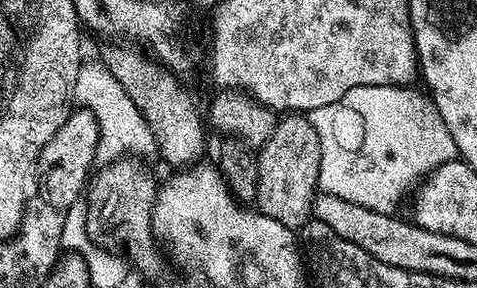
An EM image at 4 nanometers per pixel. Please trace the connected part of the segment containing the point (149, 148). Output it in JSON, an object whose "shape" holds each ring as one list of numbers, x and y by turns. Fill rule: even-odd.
{"shape":[[83,61,80,72,74,81,73,97,77,101,79,98,82,101,79,103,85,109,90,110,92,116,96,116,98,125,98,155,96,158,99,163,112,162,121,157,123,152,130,156,146,156,142,154,153,155,155,153,154,137,144,116,140,116,140,112,128,96,128,92,124,92,124,88,116,80,116,76,112,76,112,72,108,72,108,68,101,61]]}

